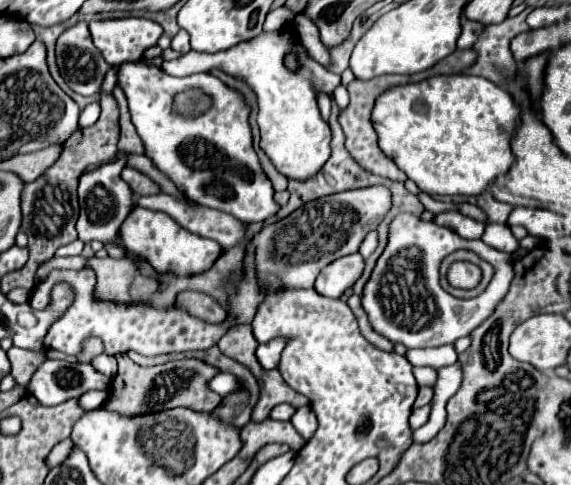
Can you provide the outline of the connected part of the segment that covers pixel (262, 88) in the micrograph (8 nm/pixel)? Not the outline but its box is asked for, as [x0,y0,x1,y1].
[163,26,341,180]

